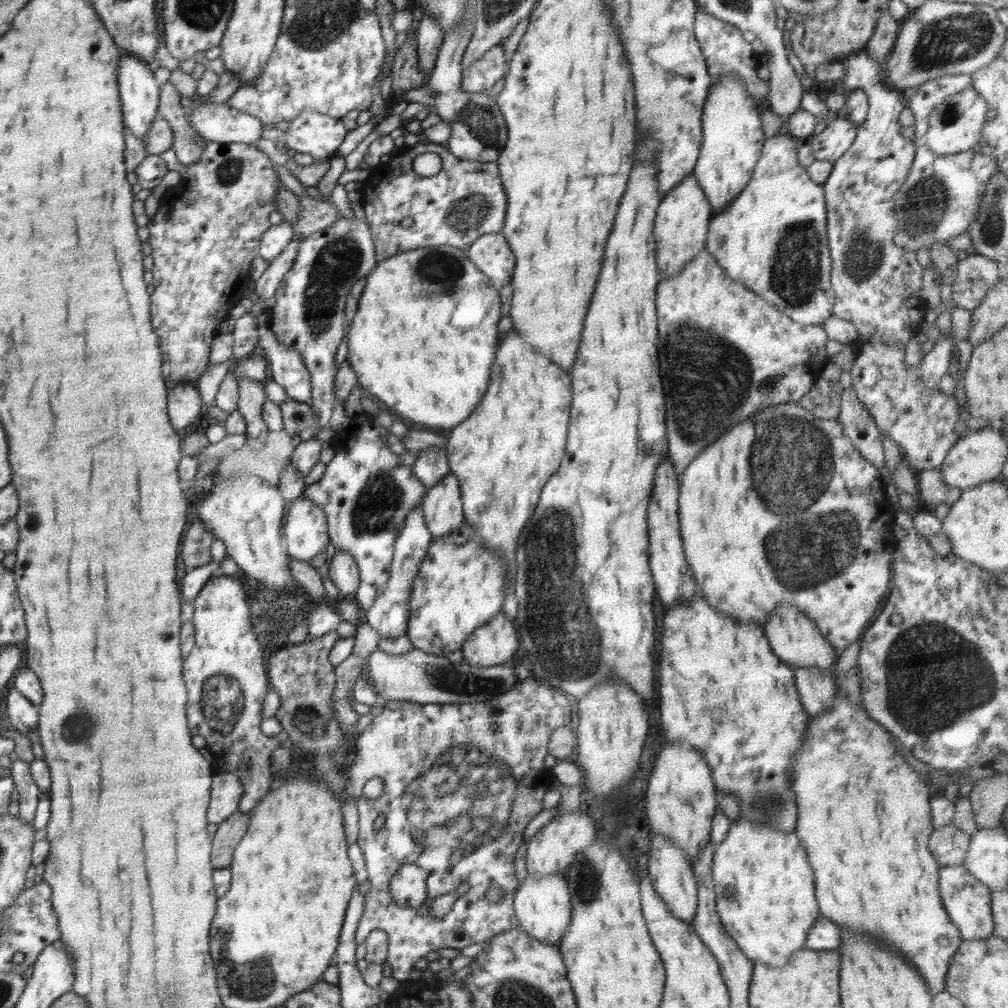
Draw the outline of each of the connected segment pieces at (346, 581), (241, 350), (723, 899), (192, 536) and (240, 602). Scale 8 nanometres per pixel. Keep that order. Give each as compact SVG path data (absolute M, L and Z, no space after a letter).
M340 549L335 550L334 556L328 564L329 579L340 590L340 596L353 599L360 586L360 575L356 559Z
M246 312L240 318L236 319L232 336L234 337L233 355L238 360L247 359L258 353L258 332L257 327L260 324L259 318Z
M737 817L731 822L730 829L724 837L724 840L716 847L712 858L712 874L715 887L715 904L717 907L717 914L721 919L726 932L736 942L740 951L750 960L762 961L764 964L773 967L782 967L786 960L790 959L798 950L804 950L806 933L810 932L813 923L820 916L819 907L815 898L815 875L812 867L808 864L807 854L804 847L800 844L800 839L795 831L780 831L776 827L770 827L768 823L756 823L750 819L742 819Z
M196 518L186 532L182 542L182 558L188 569L208 564L212 560L210 548L215 539L205 529L204 522Z
M217 573L210 578L198 593L194 604L194 644L190 654L183 660L183 680L187 688L187 723L191 736L200 734L206 740L208 747L215 756L224 758L228 764L236 762L238 766L244 764L244 768L238 770L238 776L244 778L246 770L250 766L250 782L248 778L244 782L244 792L238 803L238 812L249 812L260 799L266 795L272 784L273 774L270 766L272 764L272 752L280 748L281 742L273 735L267 736L260 731L260 722L263 717L262 703L269 692L269 676L264 666L262 648L258 643L256 634L251 630L250 606L246 602L247 597L242 589L242 583L236 576Z

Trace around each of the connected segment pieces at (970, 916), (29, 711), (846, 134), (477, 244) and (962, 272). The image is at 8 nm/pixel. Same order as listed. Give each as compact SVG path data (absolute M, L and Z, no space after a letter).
M964 864L940 867L938 889L942 907L950 921L958 928L963 940L982 940L994 934L994 922L990 911L990 890L970 874Z
M14 687L9 690L6 696L6 718L10 727L32 742L35 758L44 758L44 748L38 732L38 711L39 706L22 696Z
M843 111L833 115L820 134L807 139L815 160L837 161L854 142L857 130L856 123Z
M500 233L485 234L468 247L466 252L471 260L500 290L511 283L515 267L515 256L507 238Z
M974 253L958 261L951 298L958 306L973 311L1002 275L1004 271L994 259Z

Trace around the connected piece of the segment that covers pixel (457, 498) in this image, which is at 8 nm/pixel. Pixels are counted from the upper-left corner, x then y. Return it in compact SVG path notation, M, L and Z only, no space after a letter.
M452 470L426 491L421 507L432 542L460 528L465 519L460 483Z

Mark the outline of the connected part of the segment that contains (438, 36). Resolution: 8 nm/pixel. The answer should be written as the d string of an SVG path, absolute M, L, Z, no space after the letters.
M421 14L417 18L417 62L420 66L420 72L424 76L430 76L441 50L440 46L442 46L444 32L442 32L442 26L438 24L436 18L430 18L426 14Z

